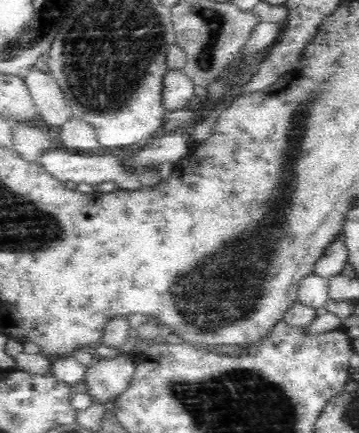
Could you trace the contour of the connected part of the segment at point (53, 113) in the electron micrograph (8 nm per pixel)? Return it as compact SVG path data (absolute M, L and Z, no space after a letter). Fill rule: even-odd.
M38 67L23 72L24 84L33 97L38 119L46 125L60 127L71 117L71 107L66 101L57 80L47 71L40 71Z

